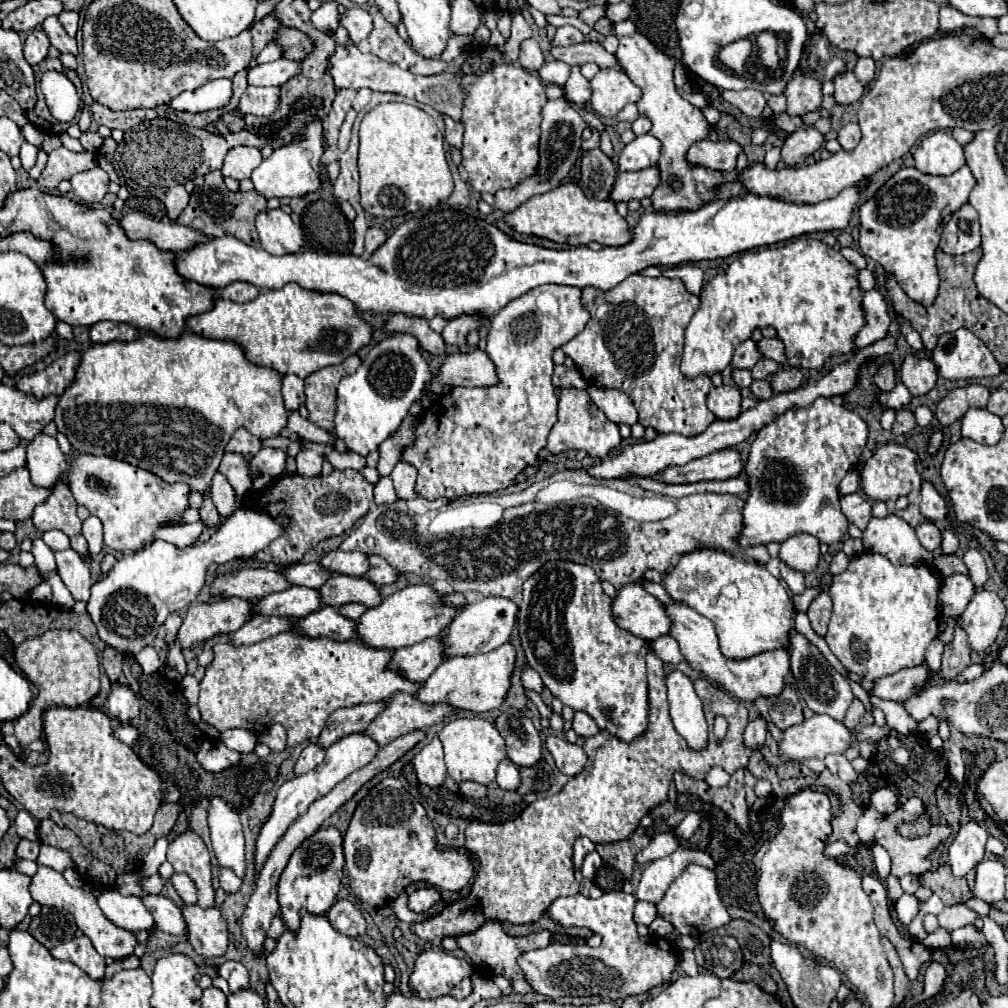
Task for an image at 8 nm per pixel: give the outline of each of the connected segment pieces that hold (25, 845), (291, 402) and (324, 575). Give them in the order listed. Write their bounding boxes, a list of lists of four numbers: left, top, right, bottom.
[[16,839,40,861],[282,374,306,412],[280,562,332,588]]

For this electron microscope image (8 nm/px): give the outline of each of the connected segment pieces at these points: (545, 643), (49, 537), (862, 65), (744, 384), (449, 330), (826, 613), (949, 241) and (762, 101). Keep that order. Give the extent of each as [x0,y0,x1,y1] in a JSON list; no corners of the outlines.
[[518,560,648,742],[42,530,70,552],[854,58,876,86],[732,370,752,388],[442,314,484,354],[808,592,832,636],[940,204,982,256],[722,90,766,118]]

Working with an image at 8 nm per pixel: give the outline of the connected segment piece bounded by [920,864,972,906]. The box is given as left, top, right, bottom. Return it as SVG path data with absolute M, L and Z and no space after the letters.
M946 864L940 866L938 870L922 874L920 884L928 886L934 894L938 894L946 906L966 902L972 896L970 888L966 884L966 878L956 878L952 874L950 866L946 866Z

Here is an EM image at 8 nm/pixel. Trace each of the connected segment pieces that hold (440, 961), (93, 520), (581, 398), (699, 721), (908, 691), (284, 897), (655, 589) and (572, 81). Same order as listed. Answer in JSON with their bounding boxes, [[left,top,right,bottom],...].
[[410,950,474,998],[82,516,104,554],[548,388,622,458],[666,670,708,750],[872,664,930,702],[278,826,344,930],[640,578,674,604],[564,66,590,104]]

